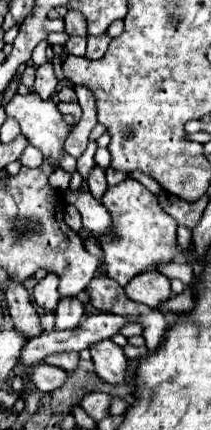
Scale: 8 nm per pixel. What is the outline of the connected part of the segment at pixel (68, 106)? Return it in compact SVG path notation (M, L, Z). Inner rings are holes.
M60 102L59 104L57 104L57 107L63 115L65 115L66 117L70 116L71 118L76 118L75 123L79 122L82 115L82 110L78 103Z

